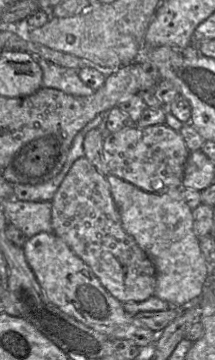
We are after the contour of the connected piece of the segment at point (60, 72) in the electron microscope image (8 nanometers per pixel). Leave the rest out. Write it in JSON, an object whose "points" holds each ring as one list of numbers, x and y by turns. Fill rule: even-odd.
{"points":[[41,57,35,59,42,69,42,87,58,89,73,96,93,94,94,90,78,77,78,70,57,66]]}

